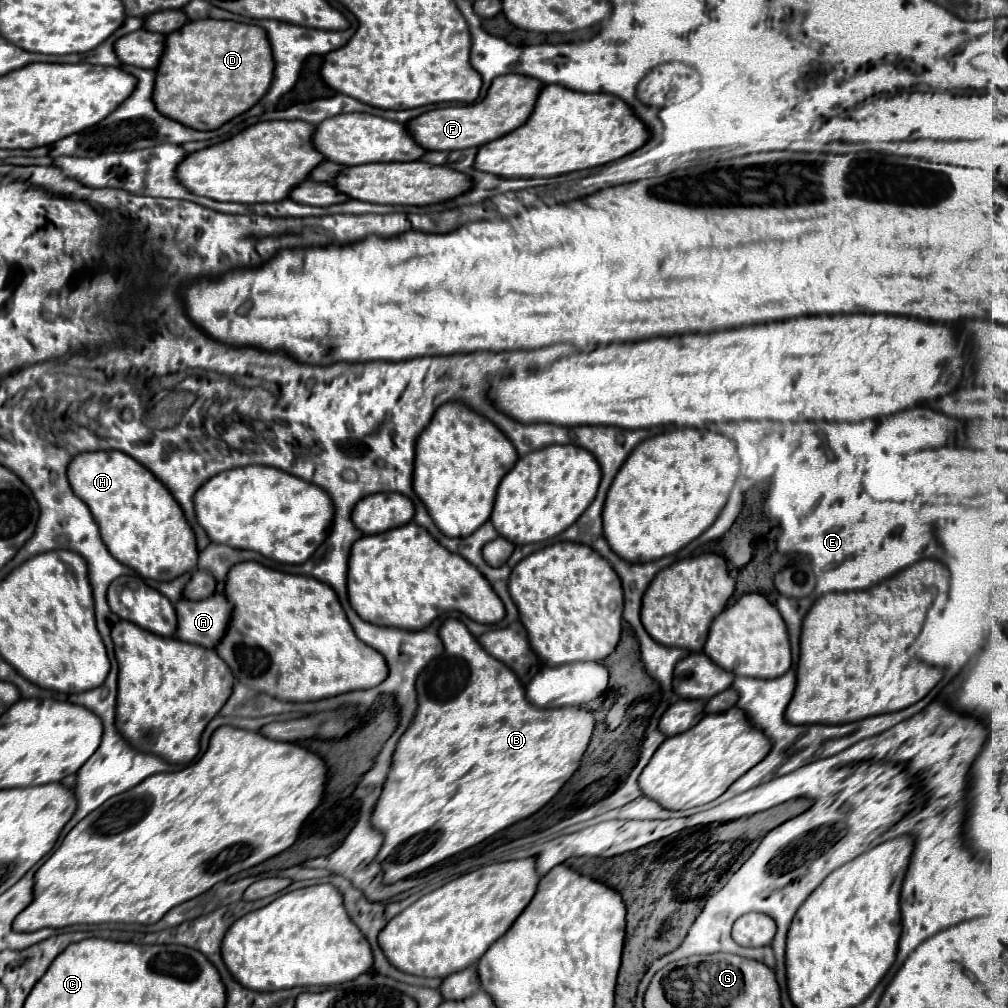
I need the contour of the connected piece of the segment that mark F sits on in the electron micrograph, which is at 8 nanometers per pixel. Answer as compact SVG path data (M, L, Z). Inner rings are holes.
M500 76L492 82L484 100L470 106L448 106L424 112L418 118L412 118L406 128L412 134L414 142L424 150L446 152L482 146L524 124L528 112L532 112L532 104L536 102L536 92L540 92L540 88L542 84L528 80L528 76Z

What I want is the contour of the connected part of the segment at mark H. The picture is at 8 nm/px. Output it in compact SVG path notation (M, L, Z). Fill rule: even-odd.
M84 452L78 454L68 464L68 480L74 490L74 494L84 500L84 504L90 508L96 524L100 526L100 536L108 548L108 552L122 562L124 566L136 570L142 578L152 580L174 580L184 572L196 570L198 550L196 540L190 524L186 522L178 502L172 498L172 494L166 490L166 486L140 462L130 458L124 452Z

